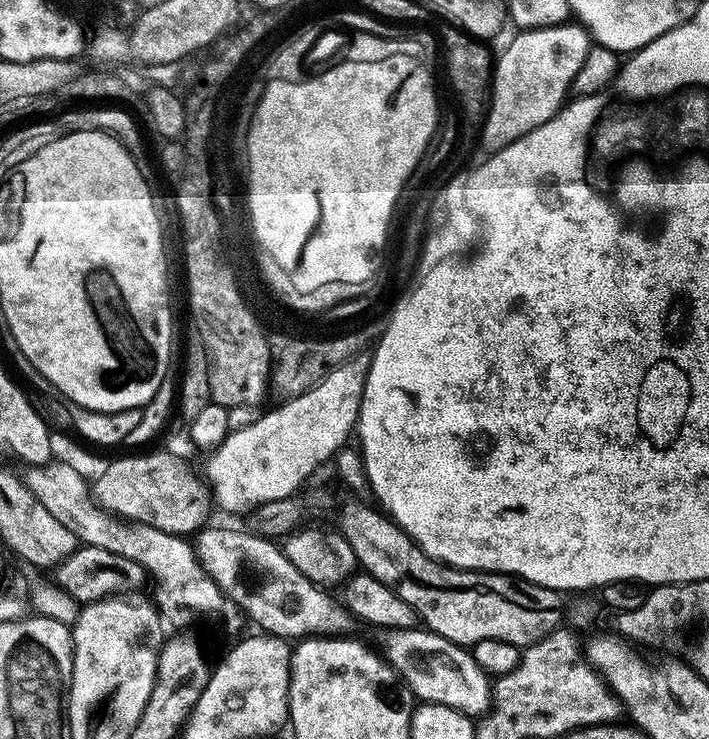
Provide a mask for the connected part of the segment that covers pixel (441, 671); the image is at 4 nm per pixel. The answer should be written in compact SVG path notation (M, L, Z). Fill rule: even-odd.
M420 626L398 628L387 636L386 658L417 701L450 706L473 718L483 717L491 709L490 677L481 670L478 662L474 662L467 647L450 642Z

